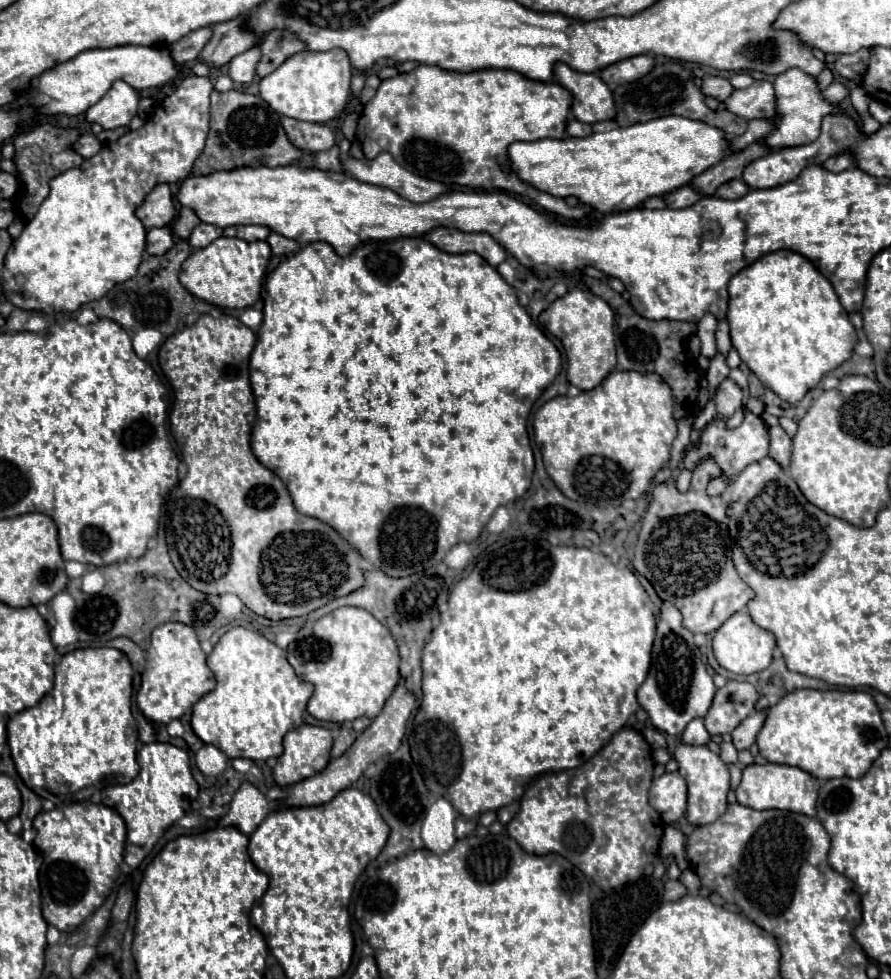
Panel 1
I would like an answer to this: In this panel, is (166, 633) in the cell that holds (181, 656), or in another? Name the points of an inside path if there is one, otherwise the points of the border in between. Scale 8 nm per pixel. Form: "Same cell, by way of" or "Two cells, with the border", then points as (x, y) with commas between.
Same cell, by way of (173, 645)

